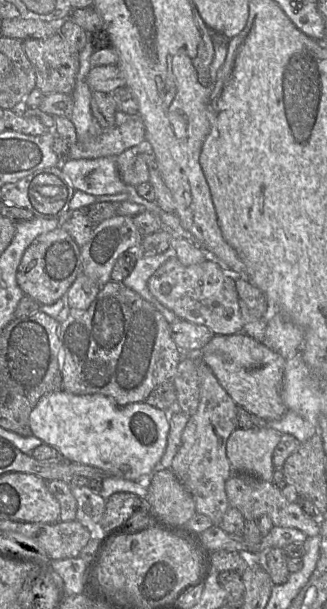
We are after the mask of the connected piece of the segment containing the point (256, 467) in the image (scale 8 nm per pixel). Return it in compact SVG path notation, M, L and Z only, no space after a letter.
M269 427L234 430L226 444L226 455L233 472L271 482L275 472L273 452L281 435Z

